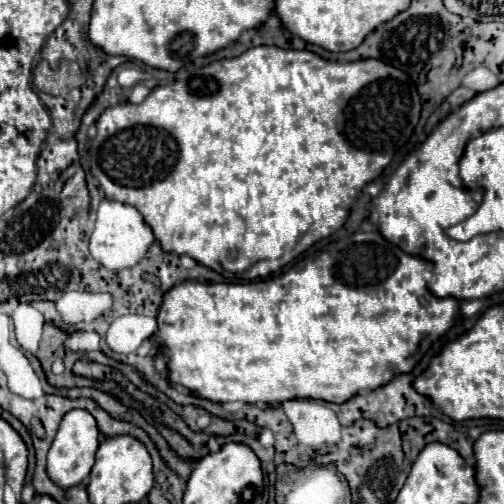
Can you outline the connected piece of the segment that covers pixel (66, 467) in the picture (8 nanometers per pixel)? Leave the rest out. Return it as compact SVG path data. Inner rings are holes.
M70 410L58 428L58 434L52 442L52 448L48 452L48 474L58 486L76 486L86 482L92 466L94 466L94 456L98 450L98 436L100 430L96 426L96 418L88 410Z

